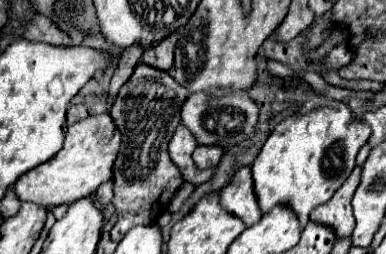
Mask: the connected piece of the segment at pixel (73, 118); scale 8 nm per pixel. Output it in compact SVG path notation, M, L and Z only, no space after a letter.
M78 104L78 106L70 106L70 110L68 110L68 126L72 126L72 124L76 124L76 122L80 122L80 120L84 120L88 116L88 112L86 112L86 108L82 106L82 104Z

